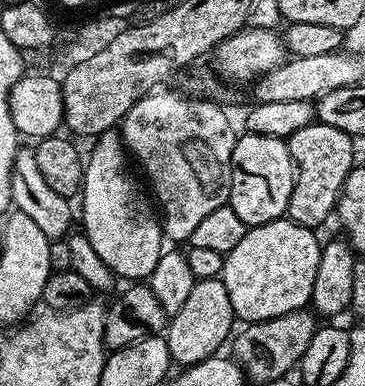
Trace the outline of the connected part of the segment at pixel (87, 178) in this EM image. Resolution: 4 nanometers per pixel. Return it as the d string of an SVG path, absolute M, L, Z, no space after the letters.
M119 130L104 131L95 140L96 148L87 152L84 165L84 185L82 200L84 199L84 227L83 234L88 236L90 245L94 245L94 253L106 261L112 274L124 281L144 281L150 273L154 273L154 265L158 265L158 257L166 247L166 240L162 234L162 223L159 218L148 208L146 200L140 196L136 183L124 170L130 164L126 154L124 140L120 137Z

